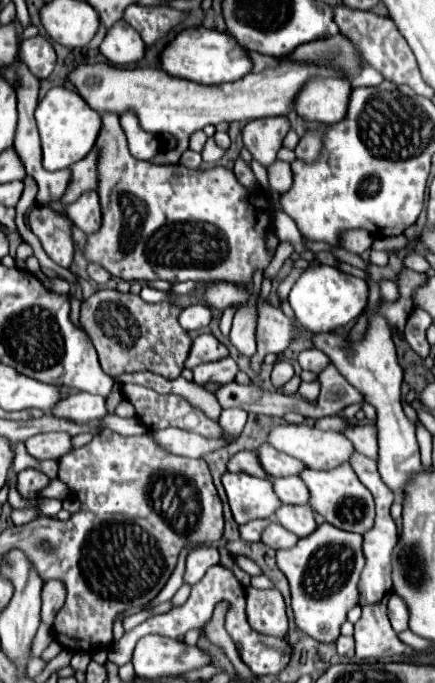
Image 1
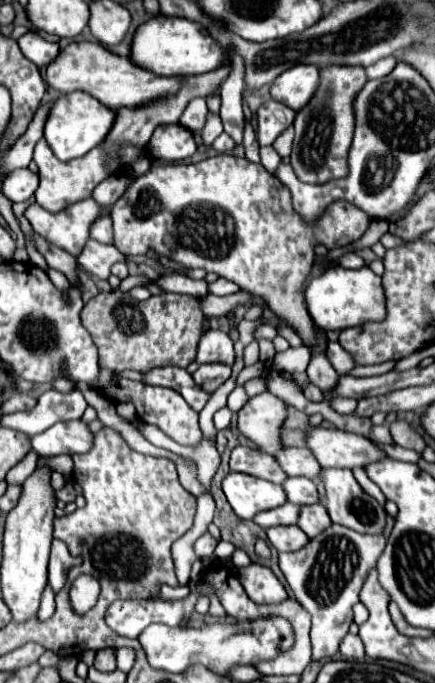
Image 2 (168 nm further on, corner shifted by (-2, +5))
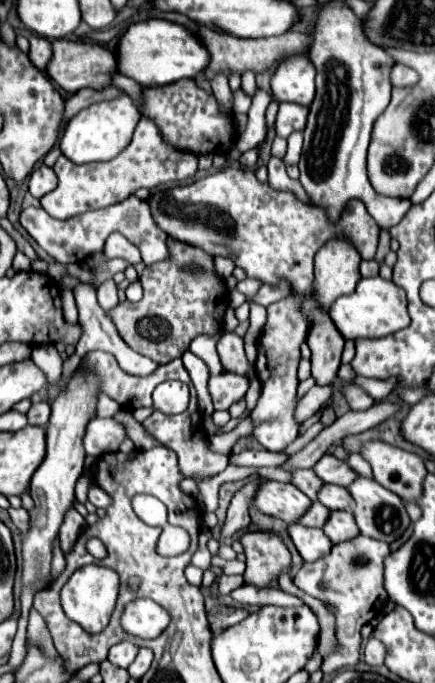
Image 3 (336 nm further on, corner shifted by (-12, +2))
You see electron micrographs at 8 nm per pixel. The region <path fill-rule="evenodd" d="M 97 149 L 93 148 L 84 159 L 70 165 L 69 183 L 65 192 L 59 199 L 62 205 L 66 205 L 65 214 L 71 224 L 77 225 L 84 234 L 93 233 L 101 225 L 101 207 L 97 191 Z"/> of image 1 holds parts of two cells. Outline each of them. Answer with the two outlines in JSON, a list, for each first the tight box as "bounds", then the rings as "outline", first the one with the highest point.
[{"bounds":[59,148,97,205],"outline":[[[93,148],[84,159],[70,165],[69,183],[59,199],[62,205],[71,205],[85,190],[97,188],[97,149]]]},{"bounds":[65,190,101,235],"outline":[[[85,190],[75,202],[66,206],[65,214],[71,224],[77,225],[85,235],[98,230],[101,225],[101,207],[97,191]]]}]

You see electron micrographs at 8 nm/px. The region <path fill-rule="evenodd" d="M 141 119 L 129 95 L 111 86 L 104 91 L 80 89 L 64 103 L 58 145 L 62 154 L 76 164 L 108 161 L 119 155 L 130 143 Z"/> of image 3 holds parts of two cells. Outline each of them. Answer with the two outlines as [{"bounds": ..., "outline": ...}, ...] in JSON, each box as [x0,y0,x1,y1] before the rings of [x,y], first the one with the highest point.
[{"bounds":[59,86,124,132],"outline":[[[111,86],[111,88],[107,88],[107,90],[104,91],[95,91],[94,89],[89,88],[76,91],[76,93],[64,103],[64,112],[60,122],[59,132],[63,132],[66,125],[70,122],[70,119],[80,111],[83,111],[83,109],[86,109],[86,107],[96,102],[114,99],[123,94],[124,93],[121,90],[114,86]]]},{"bounds":[58,94,141,164],"outline":[[[128,94],[93,103],[74,115],[60,133],[58,140],[60,151],[76,164],[108,161],[128,146],[140,119],[141,110],[133,105]]]}]

